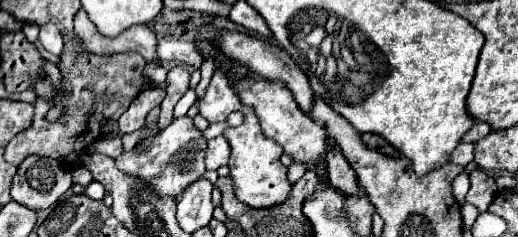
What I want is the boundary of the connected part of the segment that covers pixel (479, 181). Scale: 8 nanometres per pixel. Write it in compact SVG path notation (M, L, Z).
M475 169L473 173L469 173L471 179L471 189L465 197L467 203L475 205L479 211L487 211L489 203L493 201L495 193L497 193L497 183L493 177L489 177L485 171Z

